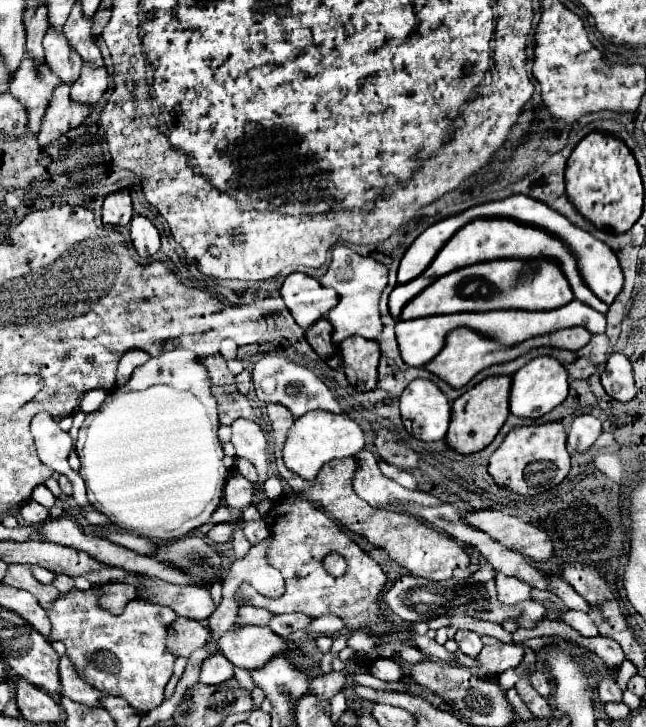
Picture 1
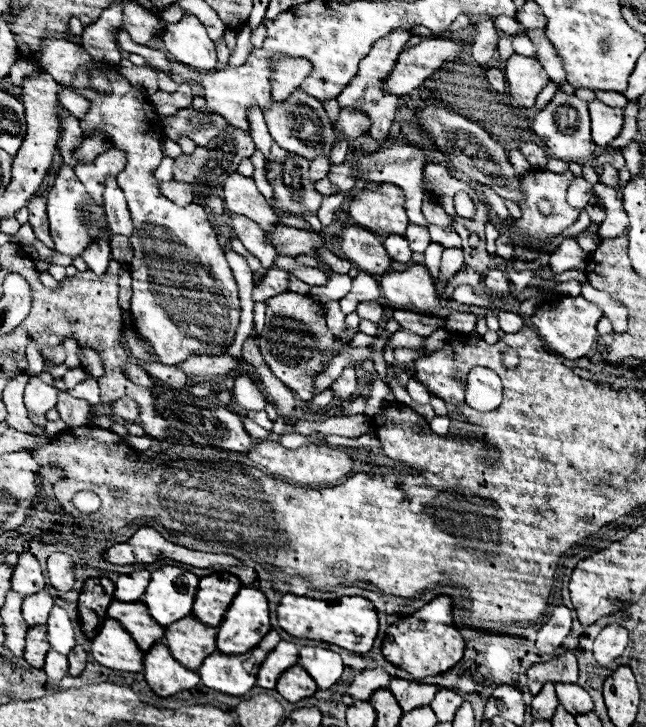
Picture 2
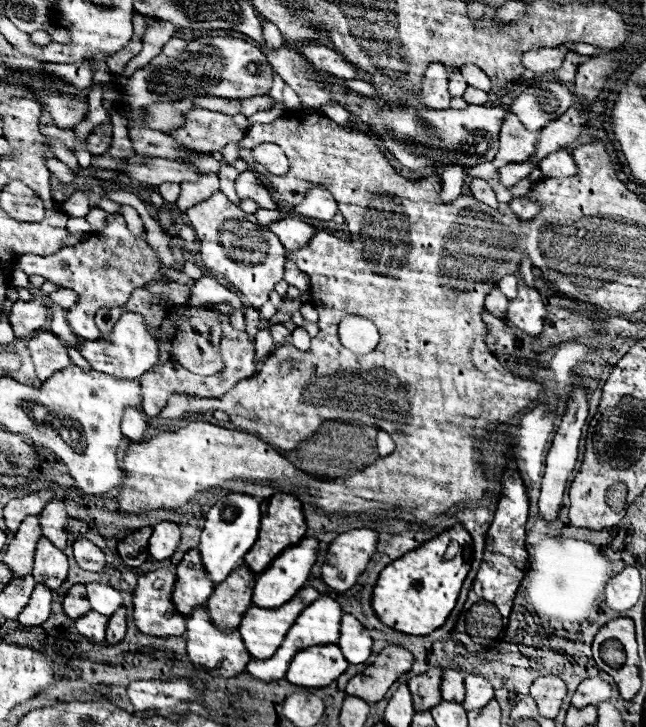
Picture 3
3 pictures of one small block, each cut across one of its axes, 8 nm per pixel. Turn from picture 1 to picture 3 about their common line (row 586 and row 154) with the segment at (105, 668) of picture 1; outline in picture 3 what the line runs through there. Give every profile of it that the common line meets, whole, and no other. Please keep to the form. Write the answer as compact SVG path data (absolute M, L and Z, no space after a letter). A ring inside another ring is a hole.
M106 118L100 126L96 126L88 138L86 138L86 150L92 154L92 156L98 156L100 152L106 152L108 150L108 134L112 134L112 120Z

